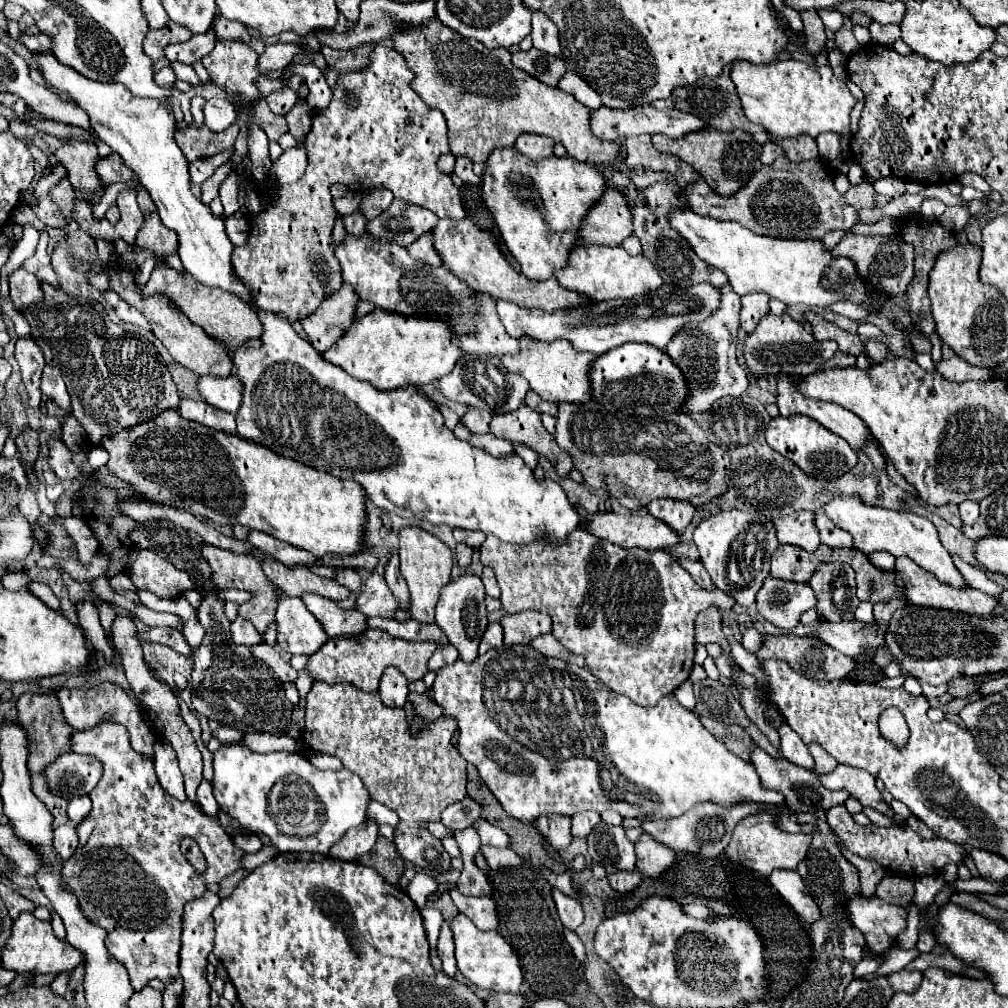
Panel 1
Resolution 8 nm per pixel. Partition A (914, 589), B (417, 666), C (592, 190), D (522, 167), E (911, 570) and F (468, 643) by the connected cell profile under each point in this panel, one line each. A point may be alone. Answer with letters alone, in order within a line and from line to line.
A E
B
C D
F

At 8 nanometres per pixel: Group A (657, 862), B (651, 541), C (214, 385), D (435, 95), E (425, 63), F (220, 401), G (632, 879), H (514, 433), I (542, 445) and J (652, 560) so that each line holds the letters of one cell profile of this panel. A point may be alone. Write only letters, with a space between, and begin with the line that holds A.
A
B
C F
D E
G
H I
J

